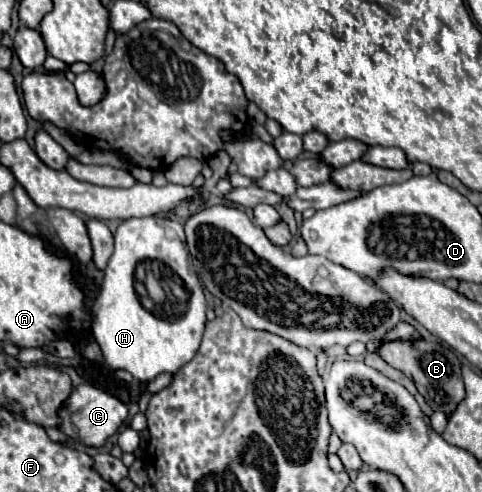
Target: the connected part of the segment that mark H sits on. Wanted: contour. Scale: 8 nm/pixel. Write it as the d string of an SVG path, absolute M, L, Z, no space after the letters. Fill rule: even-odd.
M163 216L129 218L119 224L119 228L115 232L115 252L103 272L99 296L95 298L93 308L91 308L93 336L103 352L105 362L113 370L127 370L137 380L149 382L165 372L175 374L181 366L185 366L193 358L193 354L197 354L197 346L201 344L201 336L203 336L203 328L205 328L207 300L205 300L203 286L189 262L189 252L185 246L183 224L179 224L171 218L163 218ZM145 260L157 260L161 264L161 282L163 282L163 288L167 290L167 300L163 304L159 304L159 308L153 308L153 310L143 308L143 304L135 292L135 268L139 262L145 262Z

